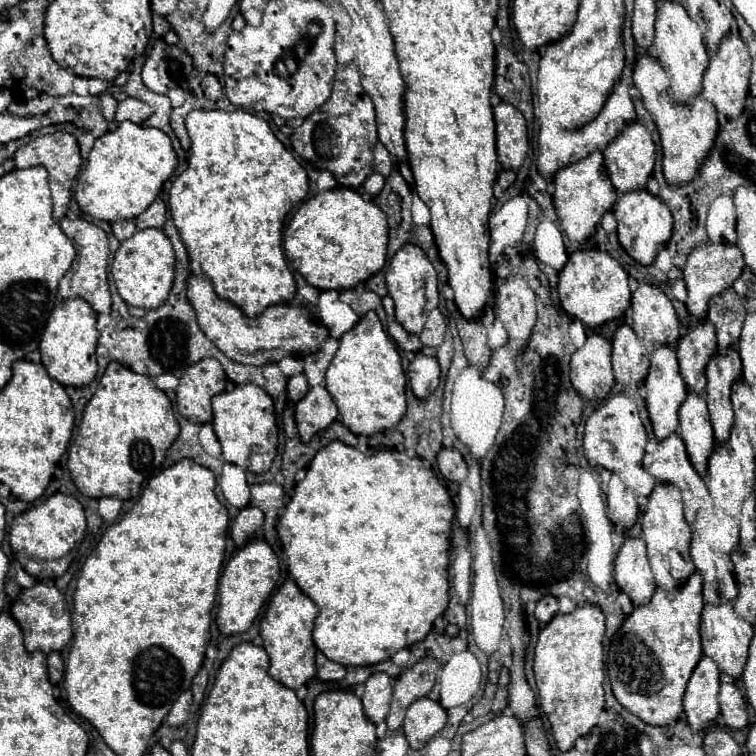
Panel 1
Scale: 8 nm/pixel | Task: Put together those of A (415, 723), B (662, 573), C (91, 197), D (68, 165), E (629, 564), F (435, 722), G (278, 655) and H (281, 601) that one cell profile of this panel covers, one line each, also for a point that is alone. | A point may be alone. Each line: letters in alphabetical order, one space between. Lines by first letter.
A F
B
C
D
E
G H

